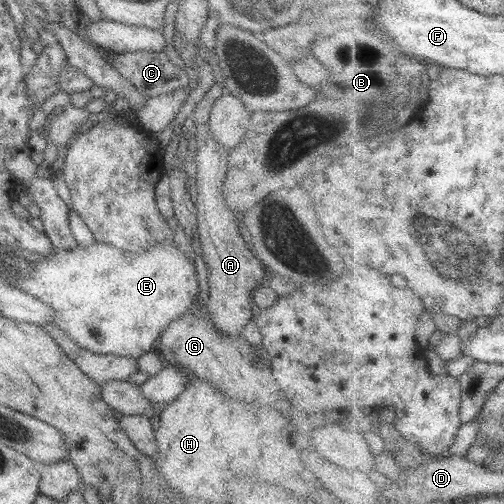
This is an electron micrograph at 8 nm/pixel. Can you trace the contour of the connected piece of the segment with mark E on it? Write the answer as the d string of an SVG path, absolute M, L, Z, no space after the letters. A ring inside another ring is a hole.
M172 240L171 243L157 243L138 254L95 241L85 247L76 245L73 250L56 252L47 260L33 262L33 272L21 278L15 274L11 286L53 308L55 312L51 314L50 324L59 327L77 346L97 354L135 359L154 348L161 330L181 316L193 302L193 296L197 296L199 284L195 262L186 252L179 250Z

